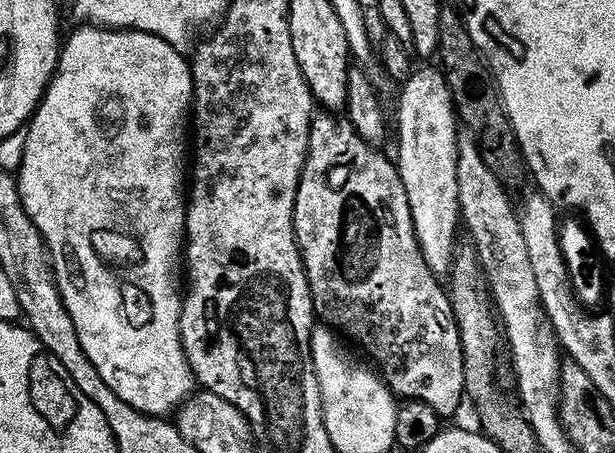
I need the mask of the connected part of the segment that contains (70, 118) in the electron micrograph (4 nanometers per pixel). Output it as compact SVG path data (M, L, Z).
M82 23L79 26L79 29L67 41L65 38L58 55L58 66L54 68L54 76L51 77L50 84L46 87L46 94L42 96L42 102L35 109L34 116L30 118L25 126L24 155L16 170L18 190L28 219L32 219L32 223L36 223L36 227L46 244L46 250L50 252L50 261L54 264L54 278L58 284L64 307L68 311L68 315L72 315L72 327L76 327L76 335L80 339L80 347L84 347L84 355L88 355L88 359L92 359L92 367L96 367L96 371L100 371L100 379L104 379L104 383L108 383L108 387L112 387L112 391L116 391L116 395L120 395L120 399L124 399L124 403L128 403L128 407L132 407L141 413L146 413L149 417L162 419L173 414L178 406L190 396L196 385L190 371L190 365L186 362L186 356L182 350L182 341L178 338L178 320L182 310L182 294L184 292L184 242L186 240L186 202L188 200L188 118L192 113L194 99L194 80L190 75L190 61L187 58L182 58L183 50L179 46L170 44L167 38L157 37L153 31L115 29L113 27L99 27L89 23Z

